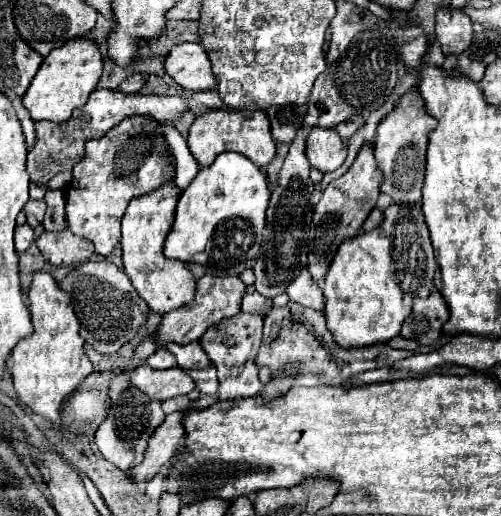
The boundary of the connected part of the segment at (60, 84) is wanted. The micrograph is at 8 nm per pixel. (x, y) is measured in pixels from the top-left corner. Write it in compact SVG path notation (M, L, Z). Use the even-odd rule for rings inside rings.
M86 36L72 38L72 42L66 42L58 50L52 50L44 58L40 70L36 72L36 78L32 80L22 100L32 120L52 120L52 122L68 120L72 116L72 110L84 106L90 92L96 88L102 74L102 64L104 60L98 44Z

